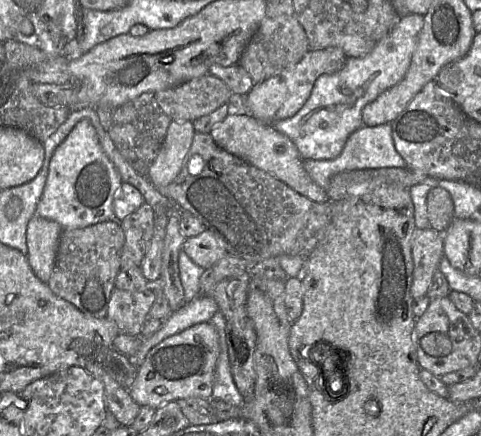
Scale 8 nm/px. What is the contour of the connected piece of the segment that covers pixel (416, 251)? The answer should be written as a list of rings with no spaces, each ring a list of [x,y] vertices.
[[[416,228],[411,241],[411,254],[413,279],[410,292],[413,299],[420,299],[427,296],[433,275],[444,256],[443,234],[431,228]]]

